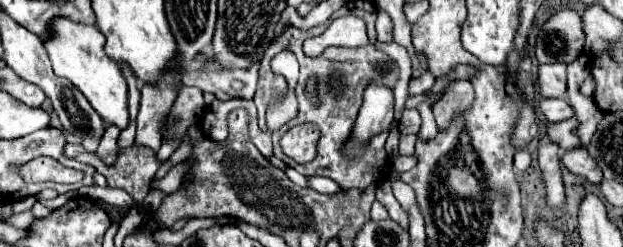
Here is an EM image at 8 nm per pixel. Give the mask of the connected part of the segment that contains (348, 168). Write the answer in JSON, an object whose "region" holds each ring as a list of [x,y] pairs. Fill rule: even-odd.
{"region":[[[287,25],[287,27],[283,27],[283,33],[279,33],[279,35],[271,41],[271,45],[267,47],[267,51],[265,51],[265,55],[263,55],[263,59],[261,59],[261,65],[259,65],[259,85],[257,85],[257,93],[255,93],[255,99],[253,99],[255,105],[257,105],[257,111],[259,111],[259,127],[261,127],[263,131],[267,131],[265,109],[269,107],[269,103],[275,103],[275,101],[283,99],[285,93],[287,93],[287,81],[285,81],[281,75],[275,75],[275,73],[271,71],[269,61],[271,61],[271,57],[273,57],[275,53],[279,53],[279,51],[285,49],[285,47],[289,47],[289,49],[297,55],[299,65],[301,65],[299,83],[297,83],[297,87],[295,87],[295,95],[297,95],[297,101],[299,101],[299,113],[297,113],[295,119],[291,119],[289,123],[285,123],[281,129],[277,129],[277,131],[271,133],[271,135],[273,135],[275,157],[283,159],[289,167],[297,169],[299,173],[303,173],[303,175],[307,175],[307,177],[311,177],[311,175],[323,175],[323,177],[329,177],[329,179],[337,181],[345,190],[351,188],[365,189],[365,187],[369,187],[375,179],[379,181],[379,179],[383,179],[383,177],[389,175],[389,169],[391,169],[391,167],[389,167],[389,163],[387,163],[387,153],[385,153],[384,147],[391,127],[389,127],[387,131],[375,135],[375,137],[371,139],[371,155],[365,155],[365,157],[360,157],[359,159],[345,159],[345,157],[341,157],[341,153],[339,153],[341,141],[345,141],[345,139],[349,137],[349,131],[351,131],[351,127],[353,127],[353,123],[355,123],[355,117],[357,117],[357,113],[359,113],[359,107],[361,107],[361,103],[363,103],[365,85],[369,85],[369,81],[385,81],[385,85],[389,85],[391,89],[395,89],[395,83],[397,83],[397,63],[395,63],[387,53],[379,51],[379,49],[377,49],[375,45],[371,45],[371,43],[369,43],[367,47],[357,47],[357,49],[351,49],[351,47],[327,47],[321,55],[317,55],[317,57],[307,57],[307,55],[303,53],[303,41],[305,41],[305,39],[307,39],[307,31],[301,31],[301,29],[293,27],[293,25]],[[307,77],[315,77],[315,79],[317,79],[317,97],[319,97],[319,103],[313,103],[311,97],[309,97],[309,93],[307,93],[307,89],[305,89],[305,87],[307,87]],[[279,85],[285,87],[285,93],[275,95],[275,89],[277,89]],[[303,123],[313,123],[313,125],[317,125],[319,131],[321,131],[321,137],[319,137],[319,141],[317,141],[317,157],[315,157],[313,161],[301,165],[301,163],[295,163],[291,157],[287,157],[287,155],[283,153],[279,141],[281,141],[281,137],[283,137],[291,127],[303,125]]]}

